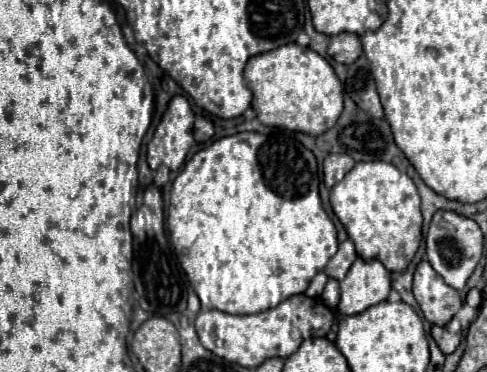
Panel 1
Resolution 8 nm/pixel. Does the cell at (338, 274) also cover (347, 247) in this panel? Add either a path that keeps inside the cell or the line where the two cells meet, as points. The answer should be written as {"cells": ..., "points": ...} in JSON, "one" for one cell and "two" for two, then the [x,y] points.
{"cells":"one","points":[[332,270]]}

